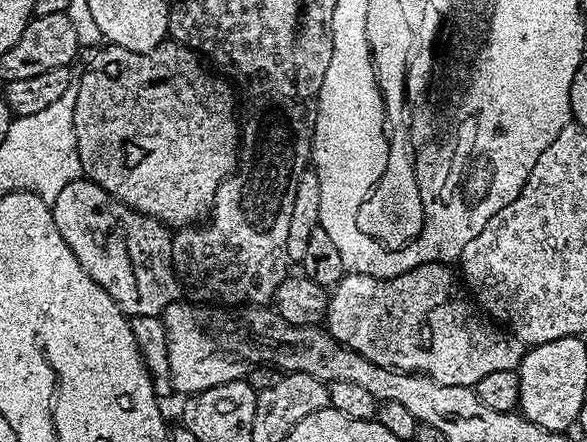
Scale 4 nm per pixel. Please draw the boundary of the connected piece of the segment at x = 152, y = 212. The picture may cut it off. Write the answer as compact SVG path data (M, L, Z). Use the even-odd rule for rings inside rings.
M165 40L158 48L145 54L130 52L121 46L105 45L97 49L96 54L88 62L88 67L78 74L76 87L76 103L74 104L74 132L78 144L80 169L89 182L97 182L108 194L115 196L119 202L124 202L131 210L138 211L151 218L157 218L169 228L183 228L200 224L212 212L216 190L233 174L238 161L241 144L241 123L238 121L238 98L235 93L228 91L229 83L223 77L211 78L204 71L204 66L196 62L198 54L189 46L181 46L179 42Z

